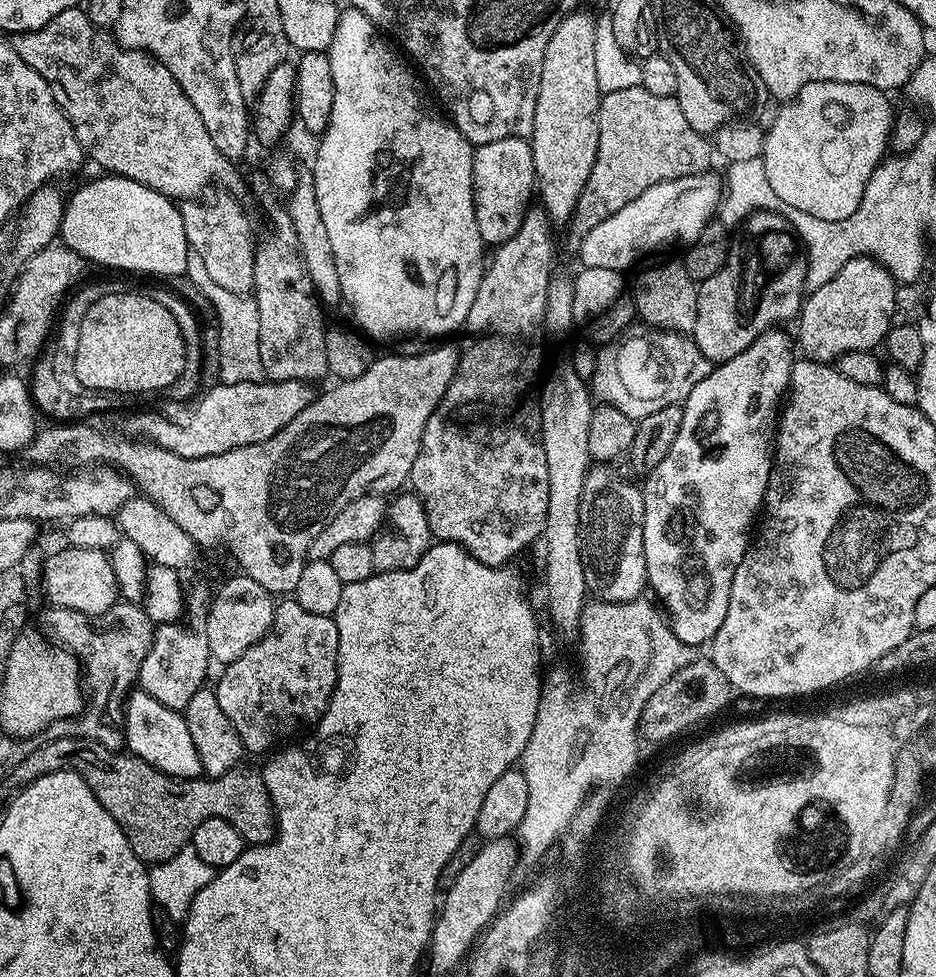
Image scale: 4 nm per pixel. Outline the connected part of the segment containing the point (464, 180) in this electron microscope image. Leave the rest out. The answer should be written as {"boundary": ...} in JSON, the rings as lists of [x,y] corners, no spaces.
{"boundary":[[[348,6],[341,11],[338,26],[334,30],[334,38],[327,51],[330,58],[330,74],[334,74],[334,110],[330,110],[328,129],[319,137],[320,145],[316,148],[316,161],[310,165],[314,190],[318,198],[318,210],[322,210],[322,226],[326,226],[326,234],[330,234],[330,246],[334,250],[334,266],[338,266],[338,282],[342,286],[344,300],[352,307],[352,316],[360,323],[359,331],[365,337],[373,341],[404,340],[407,336],[448,338],[455,328],[465,327],[470,306],[474,306],[474,294],[478,294],[478,286],[486,267],[486,252],[484,256],[486,245],[482,234],[478,234],[478,220],[474,214],[472,197],[474,145],[456,129],[455,124],[447,119],[436,120],[442,116],[441,109],[420,93],[421,81],[417,73],[410,67],[409,61],[395,47],[392,49],[387,42],[389,43],[385,33],[381,32],[374,22],[370,22],[370,18],[362,14],[362,10]]]}

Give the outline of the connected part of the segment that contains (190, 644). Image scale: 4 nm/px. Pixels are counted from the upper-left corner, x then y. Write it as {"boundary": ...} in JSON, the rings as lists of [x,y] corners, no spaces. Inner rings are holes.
{"boundary":[[[183,623],[162,624],[155,629],[152,645],[142,658],[142,666],[138,677],[139,691],[150,694],[162,706],[183,710],[190,698],[205,687],[210,665],[208,639],[203,631],[183,628]]]}

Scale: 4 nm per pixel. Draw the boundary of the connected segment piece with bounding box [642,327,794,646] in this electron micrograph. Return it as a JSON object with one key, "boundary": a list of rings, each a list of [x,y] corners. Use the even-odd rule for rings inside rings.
{"boundary":[[[779,327],[770,328],[767,332],[761,334],[749,348],[742,350],[742,354],[725,360],[723,364],[715,365],[712,373],[706,378],[702,378],[702,382],[698,382],[698,386],[694,386],[694,390],[690,390],[690,394],[685,398],[682,405],[684,409],[682,426],[678,430],[678,438],[674,438],[674,446],[670,446],[666,458],[662,458],[662,462],[658,462],[658,466],[653,472],[647,473],[645,480],[648,481],[642,484],[644,494],[644,529],[642,530],[642,538],[646,546],[648,588],[651,591],[656,591],[657,597],[655,596],[655,599],[662,605],[663,611],[666,613],[666,619],[672,625],[672,633],[684,644],[693,646],[707,645],[714,638],[714,634],[718,634],[718,626],[722,626],[722,618],[726,618],[726,606],[730,606],[730,586],[734,582],[736,568],[742,562],[742,558],[748,549],[750,533],[753,531],[754,525],[761,515],[764,495],[768,489],[768,479],[772,473],[774,437],[778,431],[778,405],[785,399],[788,391],[790,370],[794,363],[792,348],[794,352],[793,337],[791,340],[784,333],[784,330],[781,330]]]}

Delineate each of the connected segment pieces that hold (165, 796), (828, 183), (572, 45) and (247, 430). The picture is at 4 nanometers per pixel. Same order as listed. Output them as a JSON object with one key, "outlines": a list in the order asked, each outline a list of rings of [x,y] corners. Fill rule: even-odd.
{"outlines":[[[[65,734],[65,736],[58,737],[57,740],[48,740],[45,744],[37,743],[32,752],[26,754],[26,758],[22,758],[22,762],[18,762],[18,766],[14,766],[14,770],[10,770],[10,774],[6,777],[6,784],[9,784],[12,790],[19,790],[27,788],[38,777],[44,776],[48,772],[76,772],[84,779],[86,786],[90,786],[90,790],[94,790],[94,794],[98,798],[98,802],[102,802],[106,814],[110,814],[110,818],[114,818],[114,822],[118,822],[122,834],[126,834],[126,838],[130,842],[130,850],[134,850],[134,854],[138,854],[138,858],[143,860],[145,865],[151,866],[174,858],[174,854],[178,854],[178,850],[189,847],[194,830],[198,830],[198,826],[206,818],[222,818],[226,822],[230,822],[234,826],[234,830],[238,830],[238,834],[242,834],[242,838],[249,845],[268,844],[276,837],[276,811],[272,805],[270,794],[266,790],[266,782],[261,769],[244,767],[237,766],[234,770],[221,776],[179,780],[173,776],[162,774],[162,770],[150,766],[150,762],[133,756],[127,750],[107,749],[106,746],[99,745],[97,741],[82,740],[71,734]]],[[[810,82],[802,86],[798,95],[781,103],[780,113],[773,118],[772,125],[767,125],[762,155],[766,178],[774,194],[778,194],[786,206],[806,210],[806,214],[814,214],[814,218],[850,218],[862,202],[862,194],[870,182],[872,171],[882,163],[890,148],[894,111],[888,96],[885,89],[869,84]]],[[[571,12],[562,18],[562,22],[558,22],[558,30],[554,30],[554,35],[546,45],[546,54],[542,54],[542,82],[538,82],[538,106],[534,106],[534,130],[530,143],[534,154],[538,200],[544,213],[556,226],[567,225],[576,215],[578,198],[582,198],[586,178],[590,178],[590,170],[594,170],[598,154],[602,93],[598,86],[597,68],[594,66],[597,23],[597,17],[592,17],[588,12]]],[[[270,380],[260,382],[238,382],[226,384],[216,382],[207,392],[201,391],[195,398],[187,401],[173,416],[159,416],[156,412],[140,412],[125,422],[123,431],[129,437],[146,440],[149,444],[157,444],[170,454],[178,454],[182,458],[210,458],[214,454],[226,454],[226,450],[234,450],[238,446],[254,446],[254,442],[266,442],[266,438],[274,438],[282,426],[289,424],[314,399],[313,385],[306,380]]]]}

